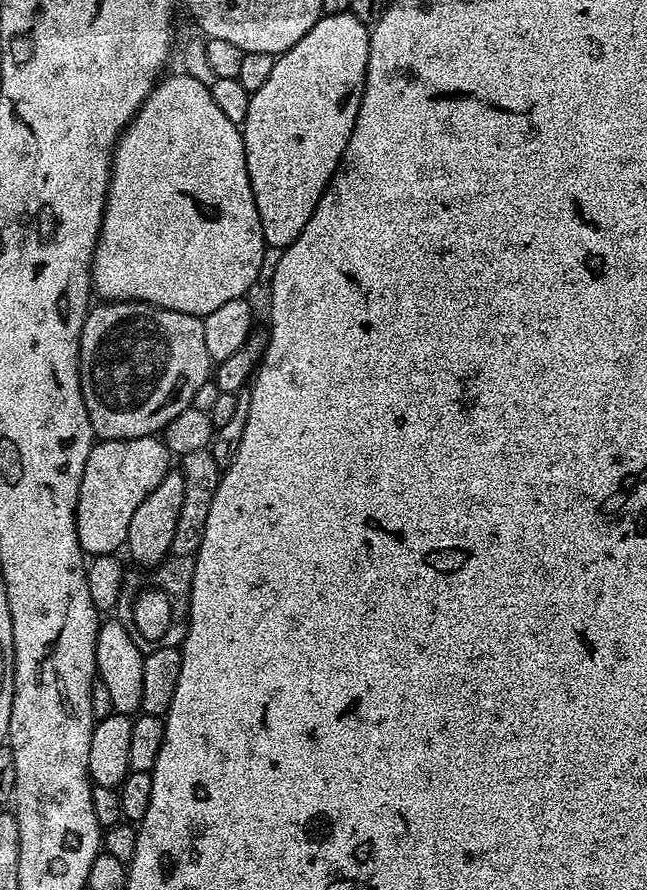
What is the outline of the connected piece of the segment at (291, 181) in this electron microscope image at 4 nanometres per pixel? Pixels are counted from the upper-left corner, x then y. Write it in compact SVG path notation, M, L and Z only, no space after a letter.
M350 10L321 16L317 24L310 26L306 38L294 42L290 50L276 57L274 70L262 90L250 95L250 110L246 110L242 125L246 170L254 190L264 242L269 249L283 250L295 242L298 234L302 234L322 198L324 187L331 182L340 164L362 102L370 50L369 35L369 25L363 24Z

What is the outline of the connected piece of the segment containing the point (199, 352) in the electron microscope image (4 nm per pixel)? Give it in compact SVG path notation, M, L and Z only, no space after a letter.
M113 300L111 302L100 302L89 311L82 326L80 335L80 385L82 386L82 398L86 402L86 414L90 414L90 426L93 433L100 440L133 440L139 436L150 436L163 433L164 427L182 410L192 407L194 394L202 387L202 382L210 379L210 373L214 368L214 361L210 354L206 354L206 341L202 335L204 329L203 319L199 316L182 314L178 310L166 310L165 308L154 308L150 304L142 304L138 300Z

